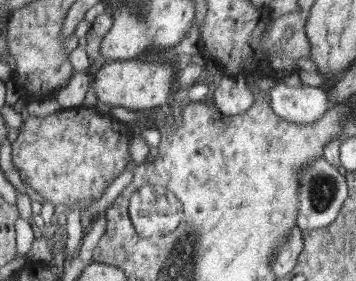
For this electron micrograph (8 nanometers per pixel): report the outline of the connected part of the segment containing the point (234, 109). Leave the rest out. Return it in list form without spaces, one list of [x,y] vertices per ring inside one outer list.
[[[242,73],[222,75],[217,89],[211,91],[211,98],[216,106],[231,117],[245,113],[255,104],[254,94],[246,84],[246,76]]]

